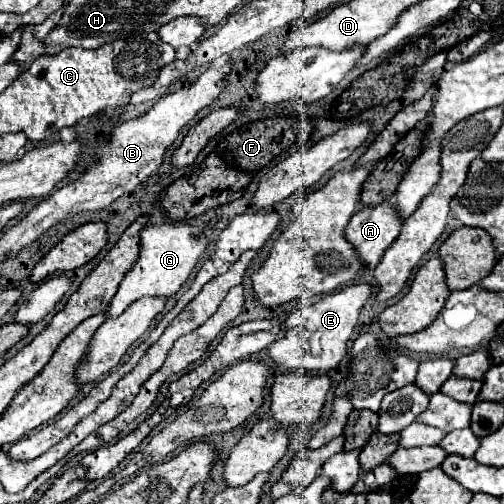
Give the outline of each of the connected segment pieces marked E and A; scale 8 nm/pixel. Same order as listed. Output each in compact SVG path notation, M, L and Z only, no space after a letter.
M366 283L344 287L338 293L322 297L314 305L296 305L288 319L284 321L284 337L276 339L268 345L266 353L274 361L276 367L288 369L288 371L330 371L334 369L340 359L346 355L346 343L356 327L358 313L364 305L364 301L370 297L372 287Z
M390 203L360 209L346 225L346 241L354 247L362 263L362 273L372 273L384 251L398 237L398 215L390 211Z

